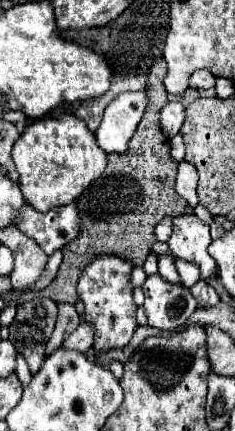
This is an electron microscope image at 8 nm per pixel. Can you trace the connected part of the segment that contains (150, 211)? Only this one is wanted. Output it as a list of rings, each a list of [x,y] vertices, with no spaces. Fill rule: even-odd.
[[[158,59],[148,71],[148,107],[144,111],[142,121],[134,137],[130,139],[128,151],[120,155],[108,155],[108,167],[104,173],[84,189],[78,197],[76,205],[80,211],[80,235],[62,249],[64,259],[60,263],[58,275],[52,283],[36,291],[40,297],[50,297],[56,303],[72,303],[76,305],[80,297],[76,295],[76,283],[80,271],[100,255],[118,255],[120,259],[128,259],[132,267],[142,267],[146,257],[156,243],[154,227],[168,215],[184,215],[186,201],[176,193],[176,169],[178,163],[170,155],[170,143],[160,131],[160,109],[168,103],[168,93],[162,85],[166,77],[166,63]]]

